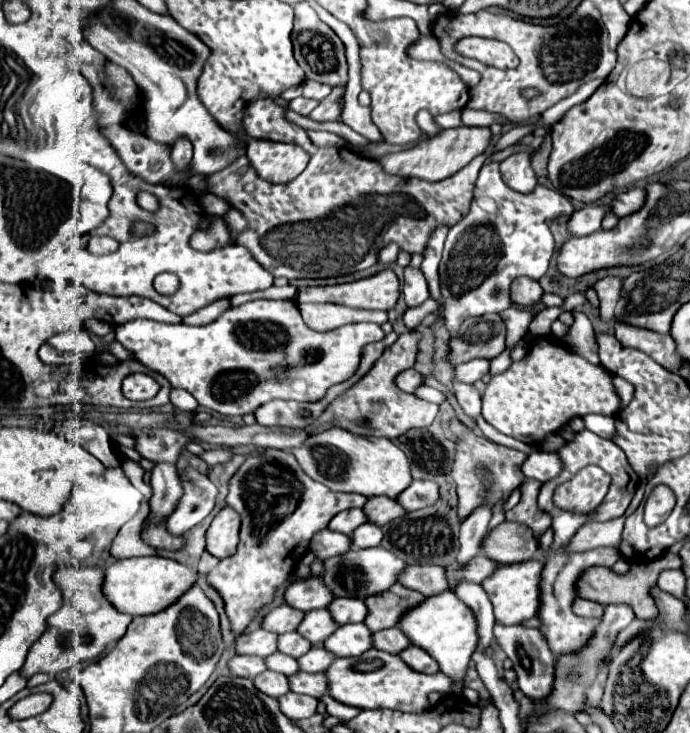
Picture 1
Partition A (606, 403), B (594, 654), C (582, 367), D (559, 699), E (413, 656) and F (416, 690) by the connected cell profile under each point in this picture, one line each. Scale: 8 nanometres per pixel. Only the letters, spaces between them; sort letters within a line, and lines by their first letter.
A C
B D
E
F

